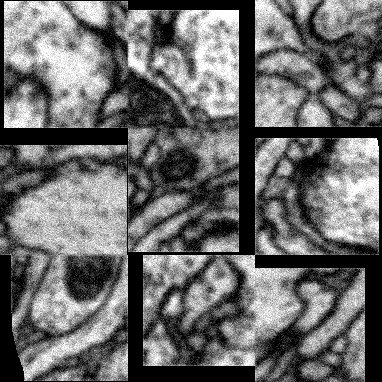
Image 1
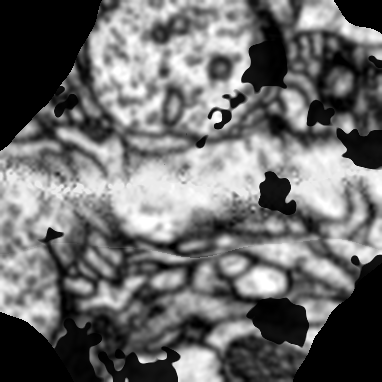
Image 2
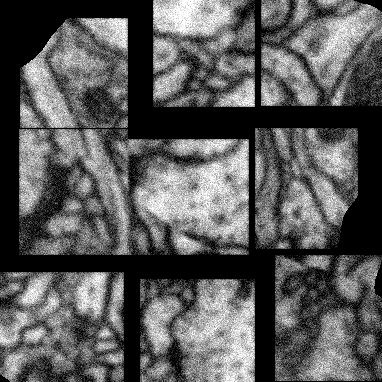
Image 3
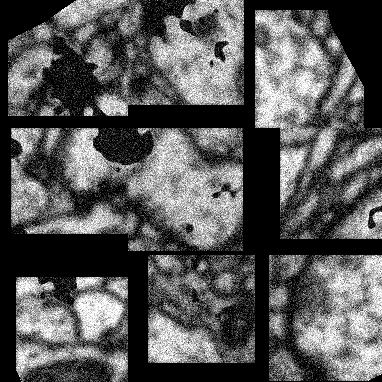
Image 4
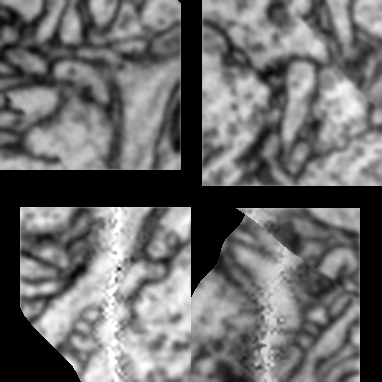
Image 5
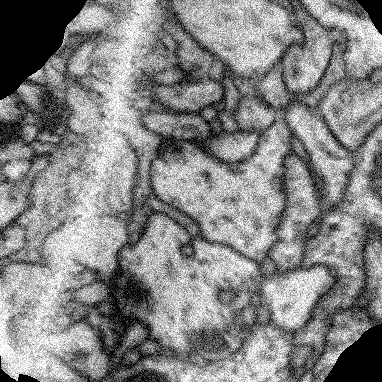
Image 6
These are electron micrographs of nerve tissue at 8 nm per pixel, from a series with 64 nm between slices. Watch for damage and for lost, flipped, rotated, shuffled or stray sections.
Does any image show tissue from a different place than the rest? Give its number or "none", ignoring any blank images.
none

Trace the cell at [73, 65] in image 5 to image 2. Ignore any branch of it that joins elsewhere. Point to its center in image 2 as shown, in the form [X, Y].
[232, 264]

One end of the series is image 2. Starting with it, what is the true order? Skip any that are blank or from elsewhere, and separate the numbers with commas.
2, 4, 5, 1, 3, 6

